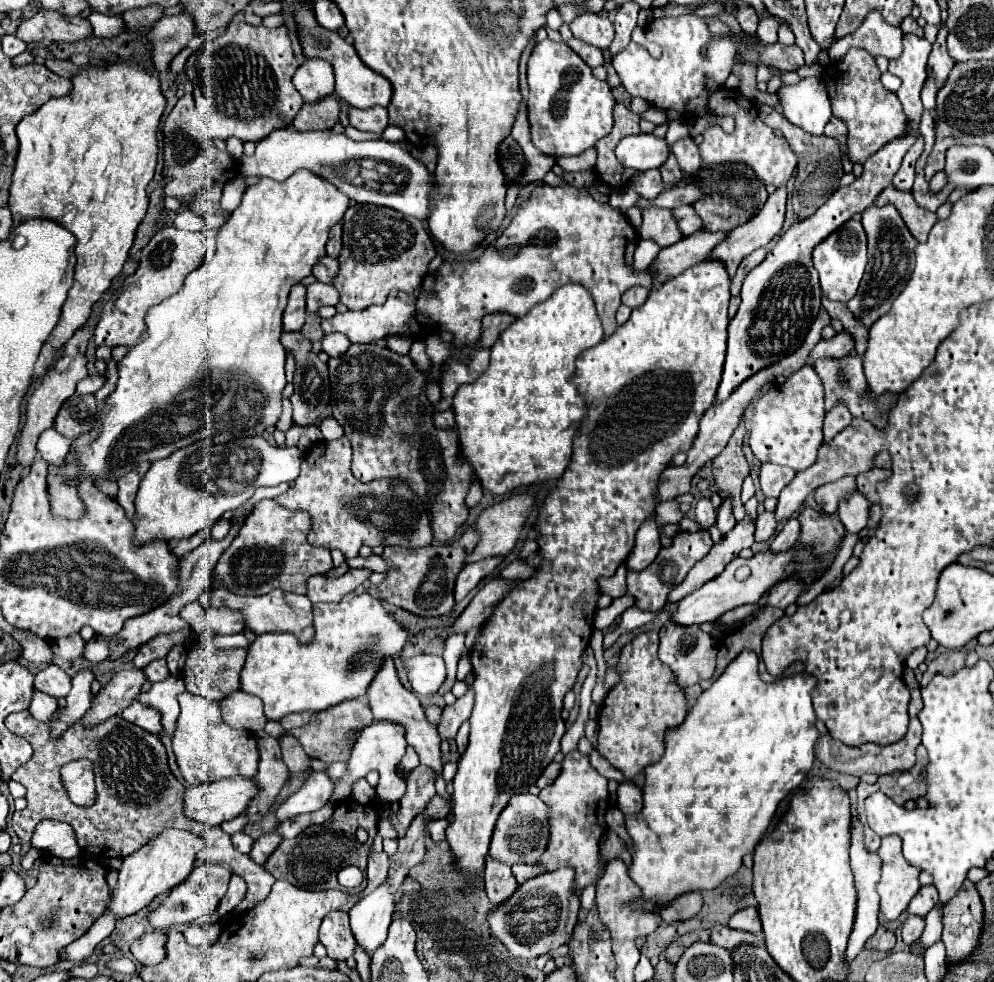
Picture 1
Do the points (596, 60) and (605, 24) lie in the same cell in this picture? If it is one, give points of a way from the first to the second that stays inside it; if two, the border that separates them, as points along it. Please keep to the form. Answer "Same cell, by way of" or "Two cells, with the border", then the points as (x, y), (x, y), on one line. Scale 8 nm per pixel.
Two cells, with the border (573, 37), (578, 38), (579, 40), (584, 40), (585, 42), (587, 42), (587, 44), (592, 44), (593, 46), (600, 48), (604, 52)

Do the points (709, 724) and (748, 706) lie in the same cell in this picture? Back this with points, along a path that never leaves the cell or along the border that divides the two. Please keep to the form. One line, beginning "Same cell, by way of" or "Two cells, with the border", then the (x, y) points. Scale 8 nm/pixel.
Same cell, by way of (731, 694)

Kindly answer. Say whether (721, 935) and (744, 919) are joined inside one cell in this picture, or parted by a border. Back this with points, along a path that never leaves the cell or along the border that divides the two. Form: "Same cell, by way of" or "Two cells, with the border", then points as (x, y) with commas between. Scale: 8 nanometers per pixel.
Two cells, with the border (728, 925), (729, 928), (750, 932), (751, 934), (754, 934), (757, 937)

